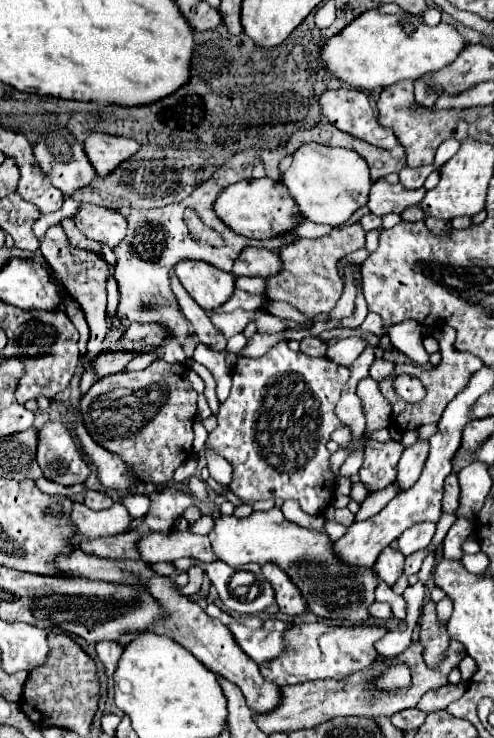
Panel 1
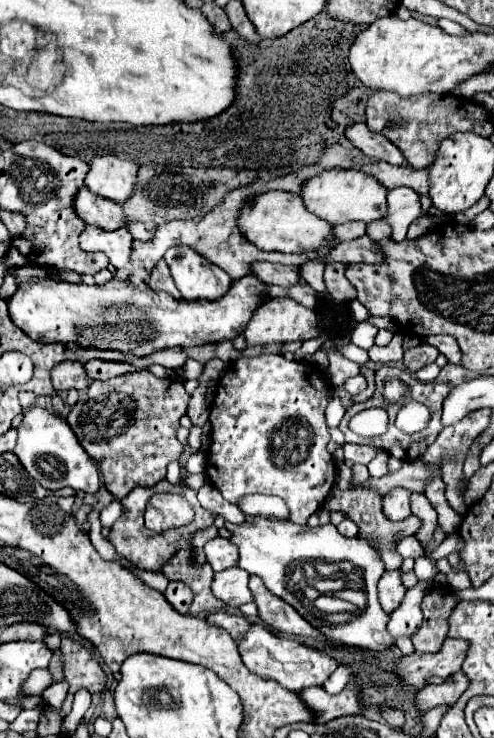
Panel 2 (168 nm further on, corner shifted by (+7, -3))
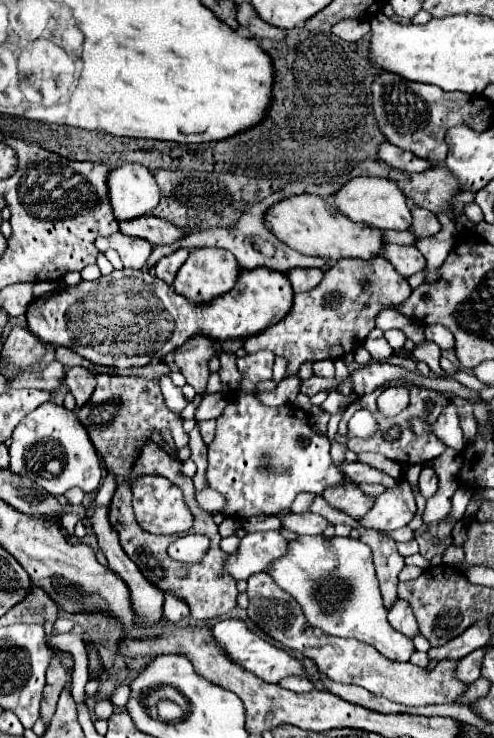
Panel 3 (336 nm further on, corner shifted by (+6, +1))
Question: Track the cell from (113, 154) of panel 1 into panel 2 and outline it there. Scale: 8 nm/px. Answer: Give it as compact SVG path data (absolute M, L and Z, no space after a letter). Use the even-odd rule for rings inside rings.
M115 155L93 157L89 173L85 175L85 185L97 195L121 203L131 195L137 169L139 165L135 161L119 159Z

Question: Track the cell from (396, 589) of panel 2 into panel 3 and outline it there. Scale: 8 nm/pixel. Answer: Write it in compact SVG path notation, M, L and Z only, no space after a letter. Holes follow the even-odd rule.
M398 599L396 605L390 609L388 621L390 621L390 625L392 625L398 633L402 633L402 635L406 635L406 637L410 637L410 639L420 633L420 631L418 631L418 623L416 623L416 619L414 619L414 613L412 613L410 605L408 605L406 601L402 601L402 599Z

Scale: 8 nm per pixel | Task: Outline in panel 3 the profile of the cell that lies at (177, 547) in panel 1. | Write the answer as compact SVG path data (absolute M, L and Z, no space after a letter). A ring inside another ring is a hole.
M264 531L264 533L248 533L236 555L228 555L226 569L230 575L240 581L250 575L270 571L272 561L286 555L288 539L280 535L280 531Z

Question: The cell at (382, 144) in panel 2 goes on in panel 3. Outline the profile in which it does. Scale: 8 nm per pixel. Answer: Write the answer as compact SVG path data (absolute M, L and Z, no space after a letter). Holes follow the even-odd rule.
M382 143L380 145L378 157L380 157L380 161L388 163L390 167L400 169L400 171L406 171L406 173L422 173L422 171L428 171L432 167L430 161L420 159L420 157L414 157L410 151L398 149L398 147L390 145L390 143Z

